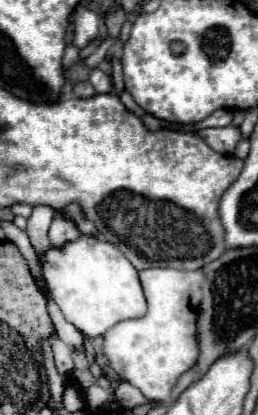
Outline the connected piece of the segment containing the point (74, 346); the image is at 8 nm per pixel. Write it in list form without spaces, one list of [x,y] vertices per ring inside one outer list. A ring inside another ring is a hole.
[[[48,300],[48,312],[50,312],[50,318],[54,322],[54,328],[56,328],[56,334],[60,336],[60,340],[70,348],[70,350],[80,350],[84,348],[84,334],[74,326],[74,324],[68,324],[62,316],[62,312],[58,310],[58,306],[54,302]]]

